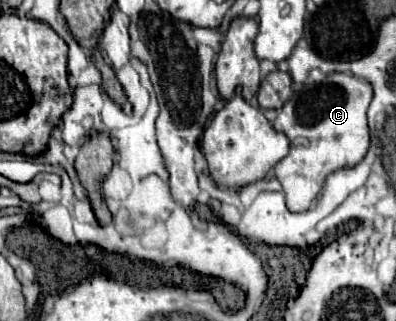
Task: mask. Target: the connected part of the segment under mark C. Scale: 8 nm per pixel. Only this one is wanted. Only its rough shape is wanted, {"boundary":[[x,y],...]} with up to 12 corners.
{"boundary":[[331,73],[281,107],[289,211],[369,149],[369,83]]}

